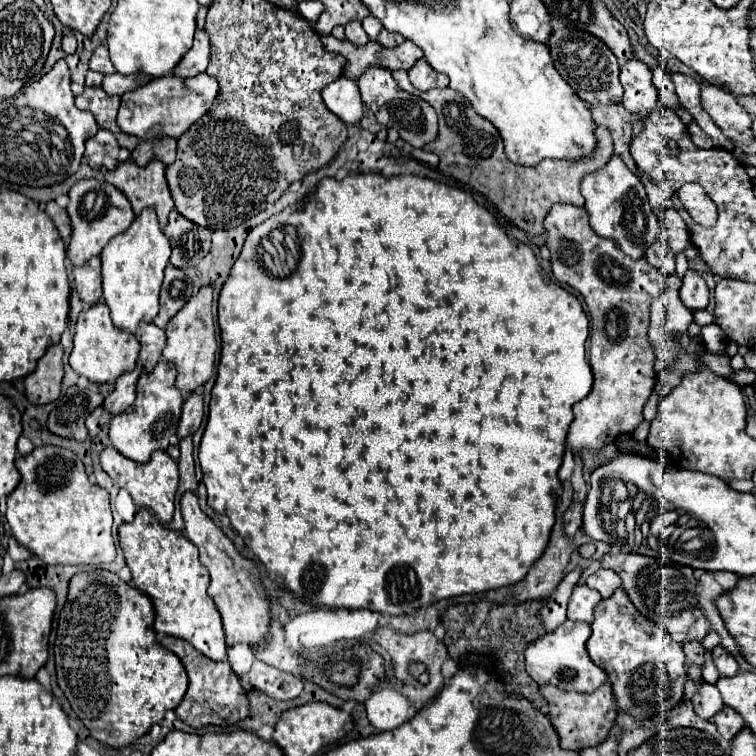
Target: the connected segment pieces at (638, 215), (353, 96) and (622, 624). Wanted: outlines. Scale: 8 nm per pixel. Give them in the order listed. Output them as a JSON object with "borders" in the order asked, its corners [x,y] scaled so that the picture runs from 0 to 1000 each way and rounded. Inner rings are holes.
{"borders":[[[[811,204],[795,225],[771,233],[769,257],[774,262],[774,275],[782,288],[782,302],[798,315],[811,315],[819,328],[835,341],[851,339],[869,315],[874,304],[872,288],[864,283],[853,249],[816,204]]],[[[459,101],[446,103],[443,108],[433,111],[425,124],[427,124],[430,140],[443,153],[448,153],[456,164],[472,167],[478,161],[478,156],[483,153],[483,148],[480,148],[480,140],[483,138],[478,132],[475,114],[464,103],[459,103]]],[[[821,778],[787,802],[782,833],[776,847],[779,868],[806,892],[819,937],[840,950],[869,950],[882,947],[903,926],[909,886],[901,852],[880,831],[848,815]]]]}

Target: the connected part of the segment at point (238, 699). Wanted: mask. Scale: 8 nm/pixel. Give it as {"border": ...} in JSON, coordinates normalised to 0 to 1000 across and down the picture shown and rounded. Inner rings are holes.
{"border":[[[216,841],[213,852],[239,870],[239,876],[242,876],[242,881],[247,886],[247,894],[250,894],[247,918],[239,926],[239,931],[231,937],[234,950],[245,952],[255,963],[263,963],[263,960],[271,960],[271,958],[306,960],[306,958],[321,952],[329,944],[327,915],[321,913],[321,907],[316,902],[316,894],[308,889],[303,876],[282,876],[274,868],[269,868],[266,862],[261,862],[253,852],[247,852],[245,847],[237,847],[231,841]],[[255,929],[266,929],[266,934],[269,934],[269,942],[263,947],[250,944],[250,937],[253,937]]]}

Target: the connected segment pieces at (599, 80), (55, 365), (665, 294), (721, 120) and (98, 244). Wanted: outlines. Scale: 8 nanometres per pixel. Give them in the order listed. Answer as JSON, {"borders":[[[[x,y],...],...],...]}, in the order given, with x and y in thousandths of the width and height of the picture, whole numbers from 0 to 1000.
{"borders":[[[[734,32],[731,42],[724,53],[729,77],[734,82],[737,95],[742,95],[745,106],[761,119],[761,124],[774,132],[776,138],[806,138],[806,135],[821,135],[824,114],[819,108],[819,82],[808,63],[798,58],[790,48],[782,48],[779,42],[755,40],[745,32]]],[[[70,455],[52,476],[44,495],[33,497],[33,521],[44,534],[62,534],[78,526],[83,500],[83,458]]],[[[890,360],[882,365],[882,381],[874,386],[874,392],[864,399],[861,405],[861,434],[858,434],[858,450],[864,452],[869,463],[869,476],[877,479],[877,484],[888,484],[898,468],[898,452],[890,447],[896,442],[903,442],[909,431],[917,426],[917,413],[898,397],[898,381],[901,381],[901,368]]],[[[940,111],[927,114],[927,140],[970,190],[991,190],[996,185],[988,146],[978,140],[972,127],[959,116],[946,116]]],[[[128,235],[107,238],[94,249],[91,262],[94,262],[94,267],[89,272],[89,280],[94,288],[97,310],[94,310],[89,341],[97,347],[97,352],[110,352],[123,339],[131,339],[134,331],[144,323],[144,317],[152,315],[155,310],[160,310],[163,304],[168,304],[179,291],[171,265],[155,249],[142,243],[139,238],[128,238]]]]}

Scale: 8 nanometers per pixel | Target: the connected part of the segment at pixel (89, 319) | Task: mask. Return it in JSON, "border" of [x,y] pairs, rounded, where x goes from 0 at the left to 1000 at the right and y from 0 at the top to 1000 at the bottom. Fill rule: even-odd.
{"border":[[[131,399],[123,407],[115,407],[104,415],[91,481],[104,497],[112,497],[118,505],[139,508],[139,505],[152,505],[165,492],[173,492],[181,481],[184,463],[187,463],[184,450],[171,439],[155,437],[147,426],[142,402]]]}

